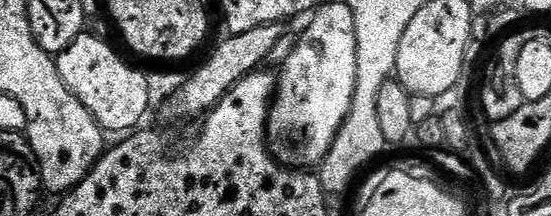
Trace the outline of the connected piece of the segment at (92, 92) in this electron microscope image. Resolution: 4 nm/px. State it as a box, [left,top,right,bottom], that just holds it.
[57,32,152,132]

